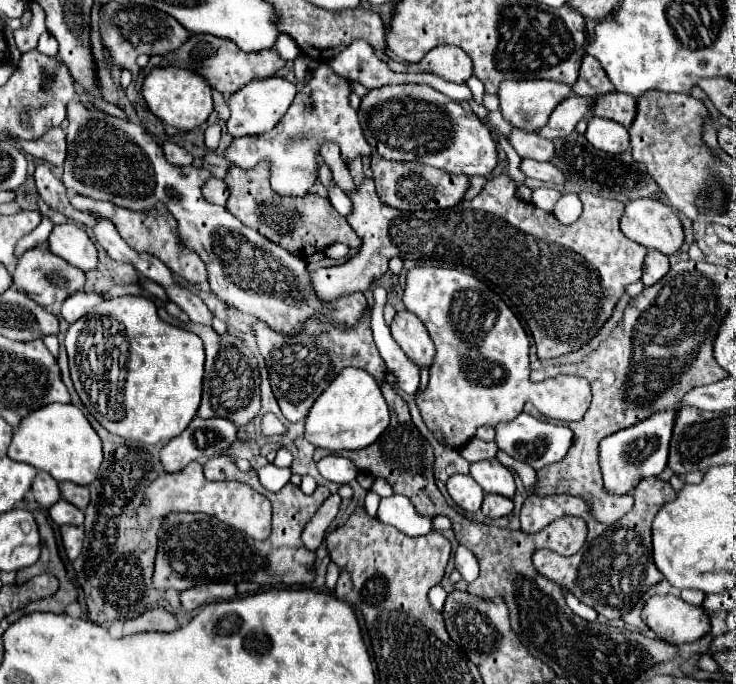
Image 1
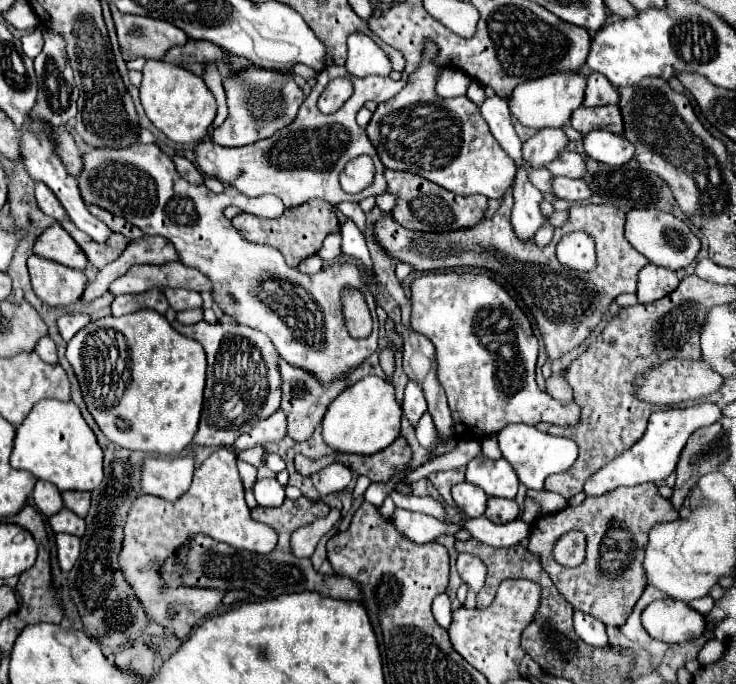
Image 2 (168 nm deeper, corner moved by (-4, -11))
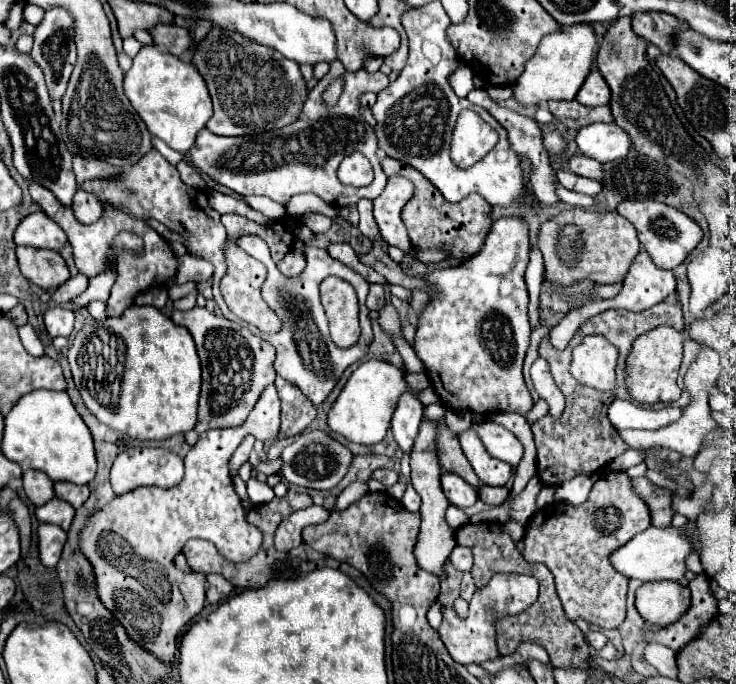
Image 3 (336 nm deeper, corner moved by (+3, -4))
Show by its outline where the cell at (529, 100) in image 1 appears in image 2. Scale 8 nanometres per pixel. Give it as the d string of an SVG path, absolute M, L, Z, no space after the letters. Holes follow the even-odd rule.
M583 70L553 72L553 74L545 74L541 78L527 80L513 90L513 94L509 98L509 110L523 126L529 126L529 128L539 130L539 128L563 126L569 122L569 116L573 114L573 110L577 110L583 104L585 84L587 84L587 74Z

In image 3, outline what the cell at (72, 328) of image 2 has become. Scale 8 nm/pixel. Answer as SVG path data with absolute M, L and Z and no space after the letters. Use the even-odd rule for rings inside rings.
M50 307L44 313L44 323L46 323L46 331L50 333L50 337L58 337L64 335L68 337L74 329L74 311L68 307Z

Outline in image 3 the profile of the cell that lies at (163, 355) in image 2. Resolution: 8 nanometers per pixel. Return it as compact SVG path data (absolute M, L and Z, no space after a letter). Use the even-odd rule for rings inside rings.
M132 305L120 317L86 323L68 347L68 361L86 407L114 431L140 441L162 441L194 427L200 393L200 359L196 345L188 329L174 325L172 319L158 309Z

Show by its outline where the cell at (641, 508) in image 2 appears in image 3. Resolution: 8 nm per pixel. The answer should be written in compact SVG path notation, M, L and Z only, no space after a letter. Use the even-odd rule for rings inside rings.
M618 471L618 473L608 473L600 477L588 499L584 503L568 505L568 503L550 503L542 509L538 509L528 525L526 525L526 535L524 535L524 559L528 563L544 563L556 581L556 593L564 605L564 611L568 619L584 619L592 625L604 627L604 629L614 629L618 627L624 617L626 617L626 589L628 589L628 577L612 569L610 555L620 549L620 545L626 545L636 533L644 531L650 527L650 509L638 497L632 489L632 479Z

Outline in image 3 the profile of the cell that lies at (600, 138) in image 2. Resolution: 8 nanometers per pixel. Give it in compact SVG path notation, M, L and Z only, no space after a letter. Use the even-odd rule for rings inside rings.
M592 123L578 131L578 149L600 163L624 159L630 149L630 137L616 123Z

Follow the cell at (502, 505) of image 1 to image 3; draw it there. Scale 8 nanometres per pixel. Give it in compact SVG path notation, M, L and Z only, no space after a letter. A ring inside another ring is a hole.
M480 487L478 491L480 501L486 505L502 505L508 499L508 489L506 487Z

